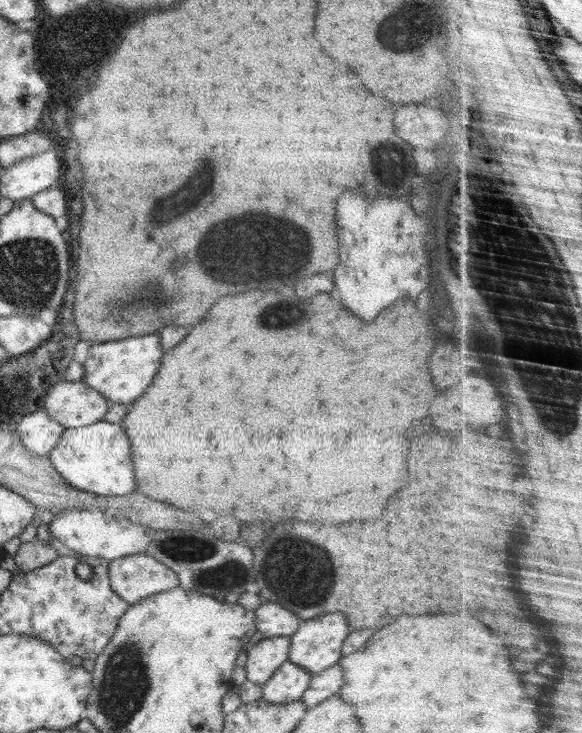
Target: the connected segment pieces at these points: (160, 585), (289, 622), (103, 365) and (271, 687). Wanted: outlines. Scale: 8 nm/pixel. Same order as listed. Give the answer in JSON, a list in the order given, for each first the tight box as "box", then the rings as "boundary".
[{"box":[109,553,179,605],"boundary":[[[146,553],[109,561],[112,591],[129,605],[179,586],[176,572]]]},{"box":[254,600,303,638],"boundary":[[[266,600],[254,610],[254,615],[256,615],[256,628],[264,634],[264,638],[290,637],[303,622],[300,615],[284,608],[284,605]]]},{"box":[82,333,165,404],"boundary":[[[159,333],[128,337],[122,340],[106,341],[89,348],[88,356],[82,363],[86,385],[100,391],[110,403],[131,404],[152,384],[162,364],[165,351],[160,345]]]},{"box":[261,660,313,704],"boundary":[[[286,660],[262,685],[261,698],[272,704],[286,704],[301,699],[313,675],[308,669]]]}]

